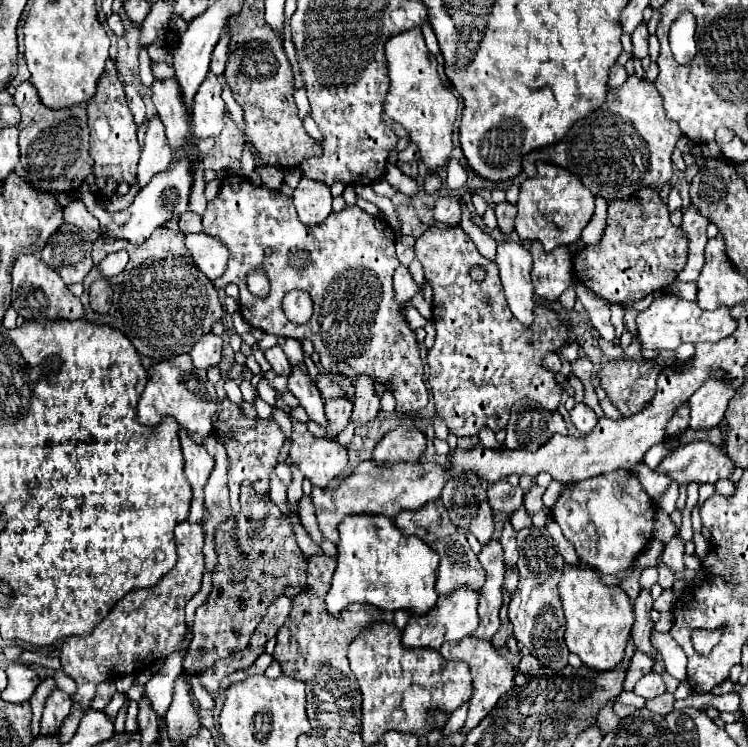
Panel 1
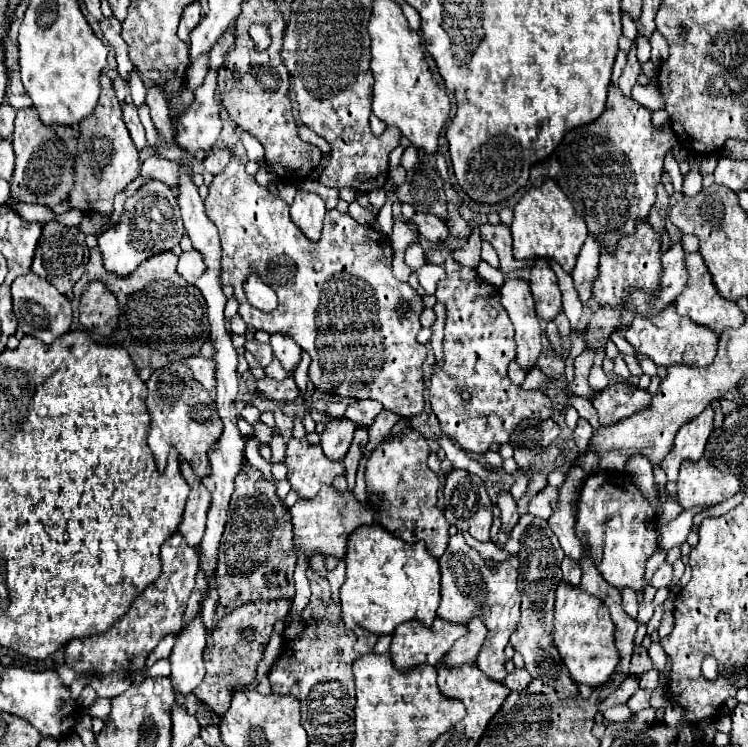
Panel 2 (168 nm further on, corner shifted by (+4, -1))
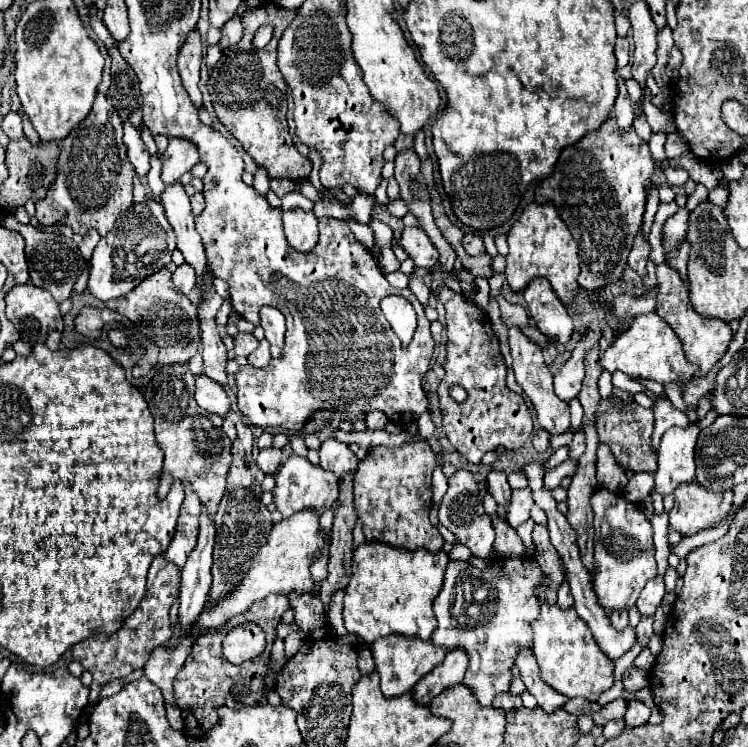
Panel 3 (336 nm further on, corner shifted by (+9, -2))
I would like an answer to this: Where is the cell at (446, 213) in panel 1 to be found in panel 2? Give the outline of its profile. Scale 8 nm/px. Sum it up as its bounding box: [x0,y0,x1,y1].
[411,213,449,245]

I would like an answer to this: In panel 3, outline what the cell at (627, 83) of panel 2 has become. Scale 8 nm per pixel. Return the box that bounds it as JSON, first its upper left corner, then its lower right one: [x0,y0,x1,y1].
[614,78,634,130]

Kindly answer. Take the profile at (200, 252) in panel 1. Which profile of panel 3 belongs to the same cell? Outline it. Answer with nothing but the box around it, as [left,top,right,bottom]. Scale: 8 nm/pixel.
[172,264,196,294]

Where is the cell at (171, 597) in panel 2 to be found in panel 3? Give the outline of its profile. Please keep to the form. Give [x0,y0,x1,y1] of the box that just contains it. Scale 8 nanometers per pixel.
[72,554,180,684]

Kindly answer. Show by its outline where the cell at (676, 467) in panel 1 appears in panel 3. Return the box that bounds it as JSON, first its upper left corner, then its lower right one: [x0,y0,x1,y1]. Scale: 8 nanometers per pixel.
[670,480,732,536]

